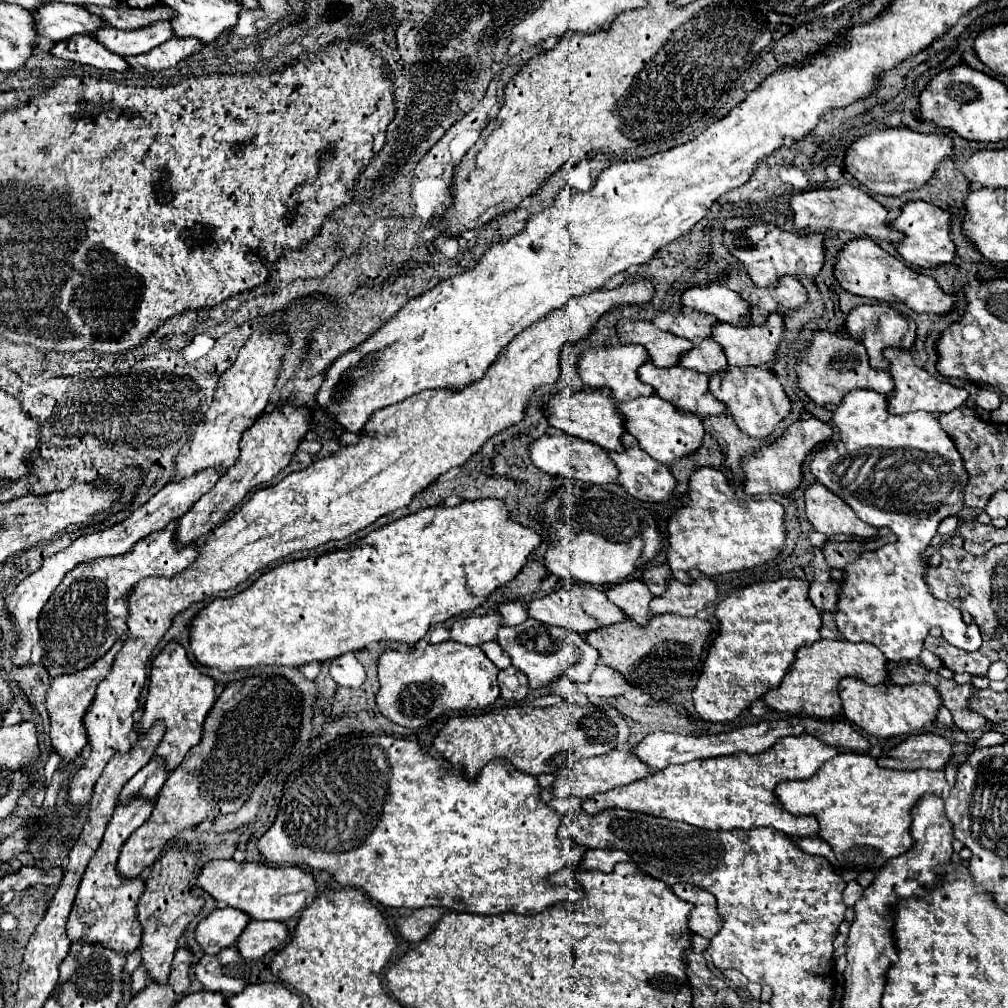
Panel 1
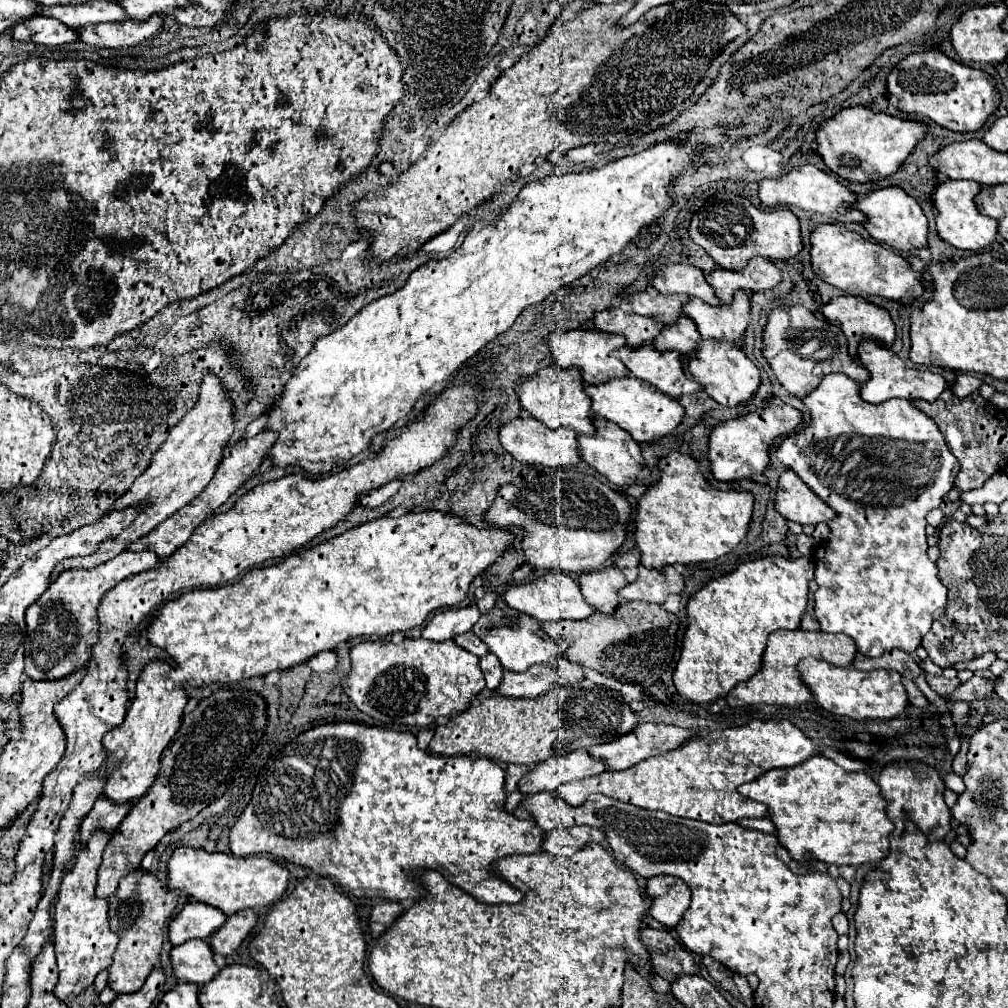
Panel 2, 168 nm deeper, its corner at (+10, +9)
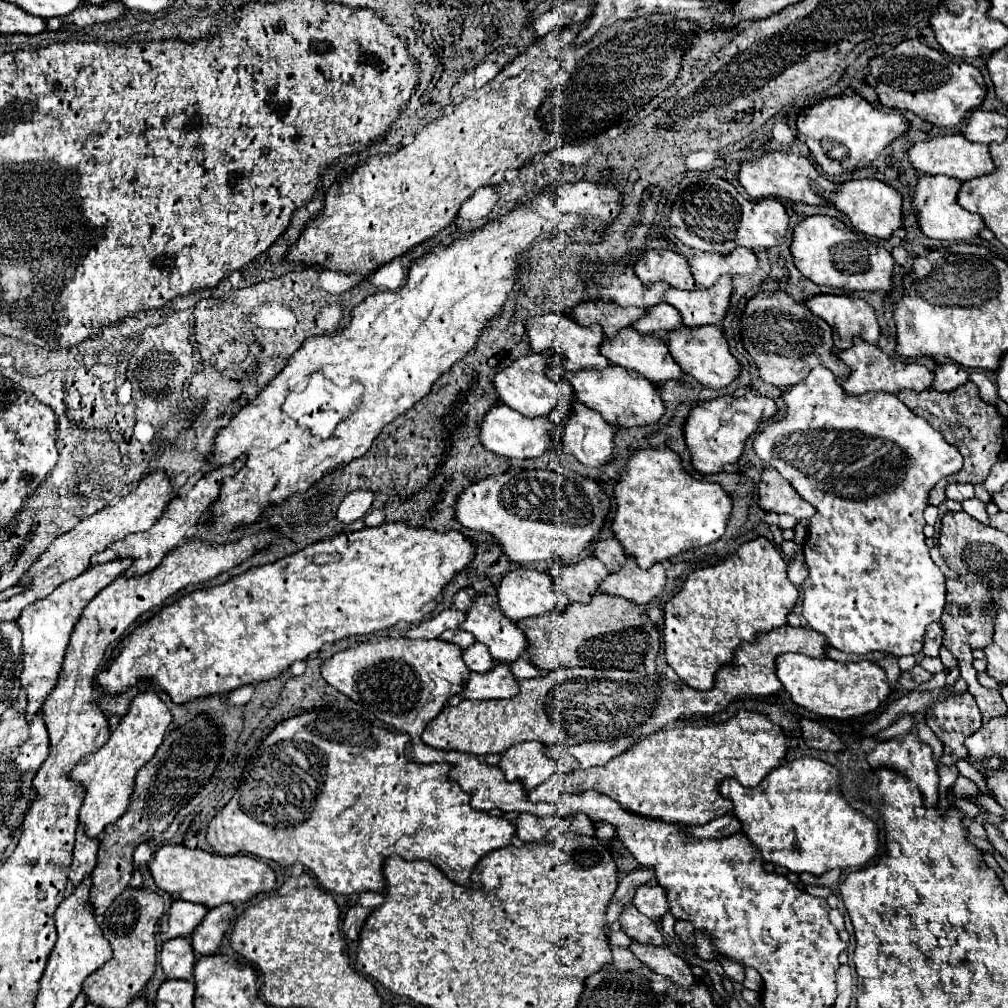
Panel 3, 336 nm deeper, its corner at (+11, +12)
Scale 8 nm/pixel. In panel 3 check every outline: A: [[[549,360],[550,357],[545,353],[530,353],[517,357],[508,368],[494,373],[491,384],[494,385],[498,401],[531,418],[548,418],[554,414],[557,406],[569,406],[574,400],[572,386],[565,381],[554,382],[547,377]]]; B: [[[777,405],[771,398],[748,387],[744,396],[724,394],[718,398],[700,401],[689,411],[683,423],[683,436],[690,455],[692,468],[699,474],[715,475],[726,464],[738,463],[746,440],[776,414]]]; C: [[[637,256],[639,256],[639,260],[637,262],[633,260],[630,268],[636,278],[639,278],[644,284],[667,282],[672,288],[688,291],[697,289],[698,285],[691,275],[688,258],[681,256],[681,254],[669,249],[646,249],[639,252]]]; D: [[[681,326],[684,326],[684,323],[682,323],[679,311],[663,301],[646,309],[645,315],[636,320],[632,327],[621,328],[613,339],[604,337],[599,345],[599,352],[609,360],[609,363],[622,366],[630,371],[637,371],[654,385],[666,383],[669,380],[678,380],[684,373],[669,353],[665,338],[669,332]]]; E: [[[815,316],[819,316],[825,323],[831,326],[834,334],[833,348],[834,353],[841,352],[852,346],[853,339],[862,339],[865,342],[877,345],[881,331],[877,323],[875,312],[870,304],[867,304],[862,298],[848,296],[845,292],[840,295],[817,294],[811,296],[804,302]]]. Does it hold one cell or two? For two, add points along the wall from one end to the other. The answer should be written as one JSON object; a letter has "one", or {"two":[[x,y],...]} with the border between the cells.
{"A":"one","B":"one","C":"one","D":{"two":[[632,327],[645,334],[660,334],[664,338]]},"E":"one"}

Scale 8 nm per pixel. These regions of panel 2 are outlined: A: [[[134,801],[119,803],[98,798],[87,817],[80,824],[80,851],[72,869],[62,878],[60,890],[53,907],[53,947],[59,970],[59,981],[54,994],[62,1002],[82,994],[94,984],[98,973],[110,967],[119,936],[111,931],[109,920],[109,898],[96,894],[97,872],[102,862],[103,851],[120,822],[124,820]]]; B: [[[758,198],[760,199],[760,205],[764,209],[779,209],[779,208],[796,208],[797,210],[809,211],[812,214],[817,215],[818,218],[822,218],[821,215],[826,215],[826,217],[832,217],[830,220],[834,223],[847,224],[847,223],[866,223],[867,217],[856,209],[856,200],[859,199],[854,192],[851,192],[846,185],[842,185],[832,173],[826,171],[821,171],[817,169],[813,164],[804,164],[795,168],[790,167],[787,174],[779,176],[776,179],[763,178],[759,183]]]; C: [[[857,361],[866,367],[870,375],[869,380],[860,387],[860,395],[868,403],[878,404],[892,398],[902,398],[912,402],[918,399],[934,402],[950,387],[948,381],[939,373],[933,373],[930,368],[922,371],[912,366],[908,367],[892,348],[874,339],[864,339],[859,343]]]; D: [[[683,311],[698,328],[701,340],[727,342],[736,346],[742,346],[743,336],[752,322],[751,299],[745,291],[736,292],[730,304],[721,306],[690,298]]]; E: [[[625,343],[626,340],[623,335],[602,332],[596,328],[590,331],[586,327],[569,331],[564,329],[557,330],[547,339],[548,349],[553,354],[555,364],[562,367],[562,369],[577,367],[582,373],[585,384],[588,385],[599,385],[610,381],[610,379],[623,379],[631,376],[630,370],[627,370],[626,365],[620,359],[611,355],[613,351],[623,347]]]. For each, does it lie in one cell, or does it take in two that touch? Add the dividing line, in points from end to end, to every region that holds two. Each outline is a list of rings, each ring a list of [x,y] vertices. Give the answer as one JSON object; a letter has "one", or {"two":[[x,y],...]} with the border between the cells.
{"A":{"two":[[113,833],[99,828],[82,846]]},"B":"one","C":"one","D":"one","E":"one"}

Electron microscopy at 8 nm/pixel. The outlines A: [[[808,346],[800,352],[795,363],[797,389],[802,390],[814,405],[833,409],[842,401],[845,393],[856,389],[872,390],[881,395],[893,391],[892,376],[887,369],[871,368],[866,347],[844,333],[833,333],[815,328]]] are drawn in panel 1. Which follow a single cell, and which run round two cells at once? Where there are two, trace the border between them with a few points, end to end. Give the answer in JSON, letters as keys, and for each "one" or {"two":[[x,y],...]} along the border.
{"A":"one"}

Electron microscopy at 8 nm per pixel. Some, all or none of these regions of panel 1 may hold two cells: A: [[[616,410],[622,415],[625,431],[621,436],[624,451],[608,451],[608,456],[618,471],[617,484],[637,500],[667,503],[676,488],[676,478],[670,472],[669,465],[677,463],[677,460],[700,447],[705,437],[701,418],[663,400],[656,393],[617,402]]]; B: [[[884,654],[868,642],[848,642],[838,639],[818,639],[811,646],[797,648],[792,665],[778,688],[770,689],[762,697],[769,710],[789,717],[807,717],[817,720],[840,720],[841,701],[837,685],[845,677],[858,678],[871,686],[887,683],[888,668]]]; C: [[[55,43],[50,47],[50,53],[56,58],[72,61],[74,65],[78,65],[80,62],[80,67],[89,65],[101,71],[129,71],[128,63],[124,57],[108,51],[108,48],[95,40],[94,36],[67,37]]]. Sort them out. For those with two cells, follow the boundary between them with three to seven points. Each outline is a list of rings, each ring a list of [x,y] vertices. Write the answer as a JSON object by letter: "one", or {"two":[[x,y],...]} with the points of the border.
{"A":{"two":[[625,432],[627,431],[654,459],[668,466]]},"B":"one","C":"one"}

